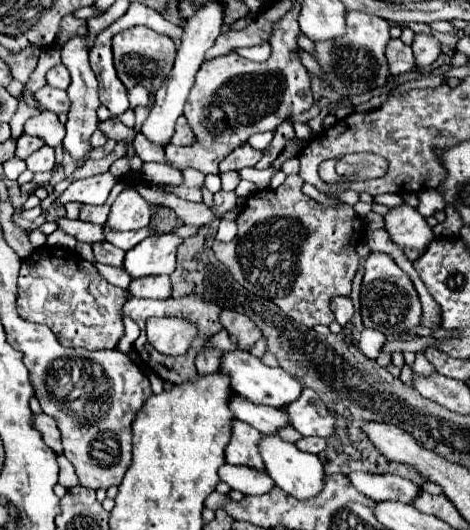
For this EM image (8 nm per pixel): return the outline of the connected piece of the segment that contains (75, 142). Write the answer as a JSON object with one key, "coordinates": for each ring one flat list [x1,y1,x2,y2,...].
{"coordinates":[[71,37,63,49,61,49,61,59,63,59,63,65,69,69,71,73,71,85,67,89,69,93,69,99,71,99,71,109,69,109,69,121,67,121,67,135,63,139,63,147,65,151,69,151,77,163,83,163,89,159,89,153,91,153,91,145,89,145,89,137,91,133,97,129,97,107,101,105,99,103,99,83,95,79,95,73,89,65,89,53,85,49,85,37]]}

